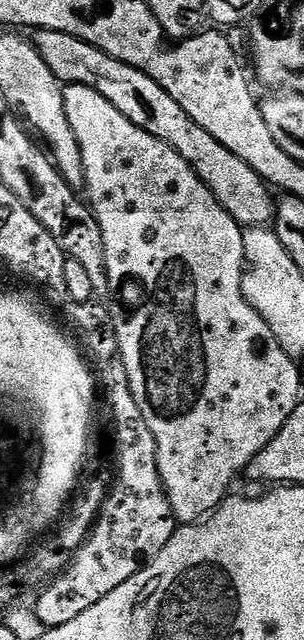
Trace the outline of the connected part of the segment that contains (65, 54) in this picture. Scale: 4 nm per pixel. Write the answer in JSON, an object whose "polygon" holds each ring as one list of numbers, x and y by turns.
{"polygon":[[35,31,34,45,42,60,46,60,50,72,54,72,62,84,94,88,94,92,106,96,106,100,114,104,130,124,138,124,142,132,150,132,150,136,174,148,174,152,190,164,192,171,206,183,211,194,241,227,265,226,273,221,276,206,268,184,234,152,222,148,210,132,194,124,194,120,186,116,183,108,165,92,158,80,150,80,146,72,130,64,122,64,122,60,114,60,114,56,94,48,94,44,86,44,86,40,78,40,78,36,70,36,66,32]]}

